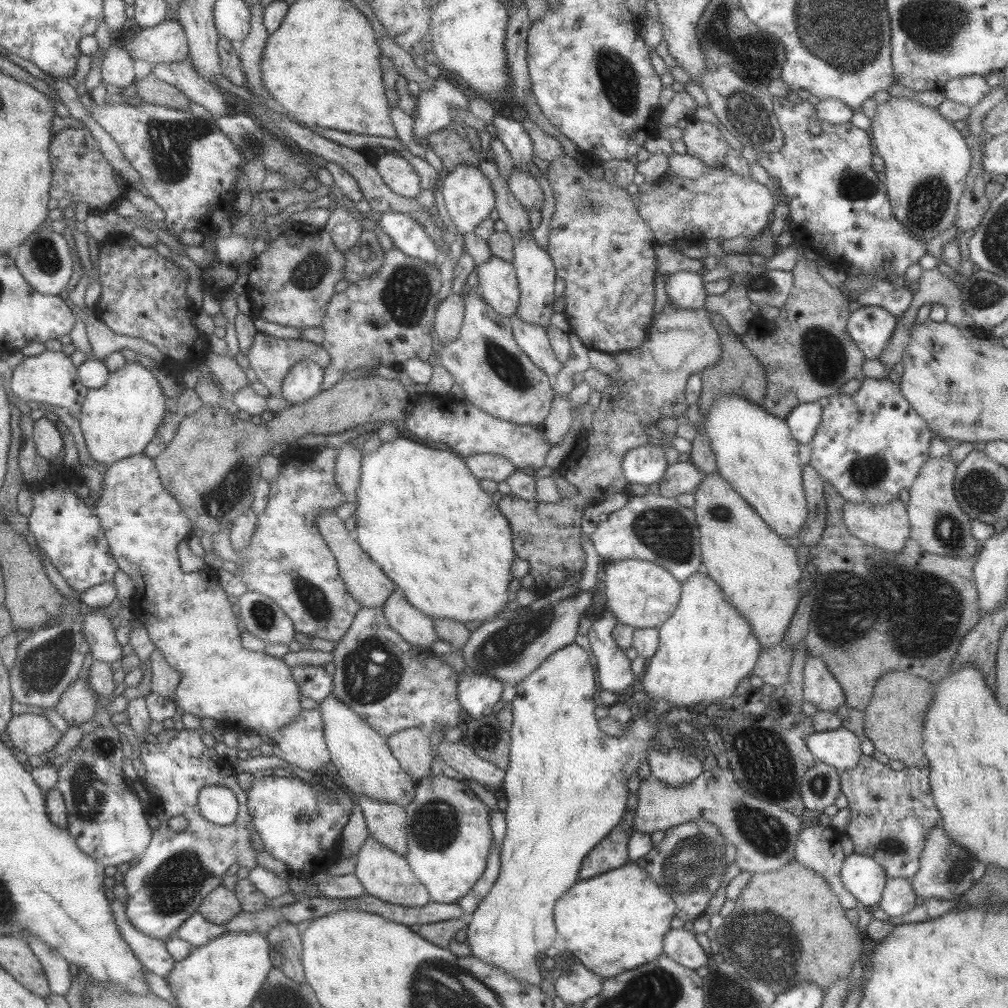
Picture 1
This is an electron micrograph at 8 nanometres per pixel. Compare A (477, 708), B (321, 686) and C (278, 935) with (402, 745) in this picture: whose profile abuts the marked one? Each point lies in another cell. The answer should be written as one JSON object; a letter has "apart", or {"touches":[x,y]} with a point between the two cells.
{"A":"apart","B":"apart","C":"apart"}

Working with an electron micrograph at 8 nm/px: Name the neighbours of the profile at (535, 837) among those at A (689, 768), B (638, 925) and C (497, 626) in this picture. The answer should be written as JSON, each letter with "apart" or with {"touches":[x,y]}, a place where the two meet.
{"A":{"touches":[649,745]},"B":{"touches":[556,901]},"C":{"touches":[542,661]}}

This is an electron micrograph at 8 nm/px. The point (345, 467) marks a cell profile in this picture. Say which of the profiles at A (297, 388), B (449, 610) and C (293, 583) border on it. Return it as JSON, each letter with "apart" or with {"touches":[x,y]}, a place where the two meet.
{"A":"apart","B":{"touches":[359,477]},"C":{"touches":[334,480]}}

